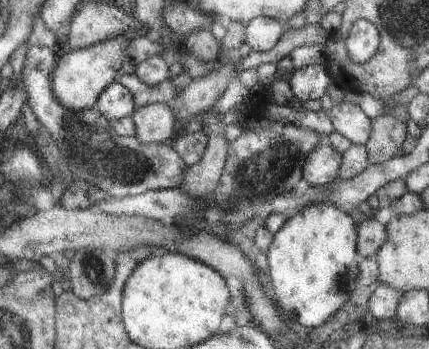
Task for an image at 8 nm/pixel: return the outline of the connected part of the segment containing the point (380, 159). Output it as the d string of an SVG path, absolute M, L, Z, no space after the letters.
M382 114L371 119L370 138L364 144L369 164L380 164L394 158L408 135L406 123L394 116Z

